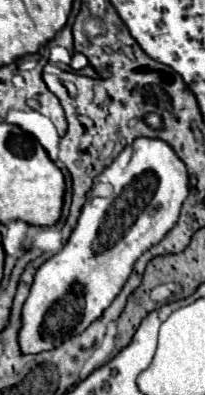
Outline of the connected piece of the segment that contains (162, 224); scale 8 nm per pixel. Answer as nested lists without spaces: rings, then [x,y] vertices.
[[[137,138],[95,180],[113,184],[113,194],[109,198],[91,198],[85,202],[77,226],[73,228],[63,250],[39,266],[29,298],[25,300],[21,312],[19,348],[23,354],[39,354],[51,350],[71,336],[81,334],[91,322],[95,322],[121,292],[135,260],[147,248],[161,242],[163,236],[175,226],[181,204],[189,194],[189,176],[185,164],[177,158],[169,144],[151,138]]]

